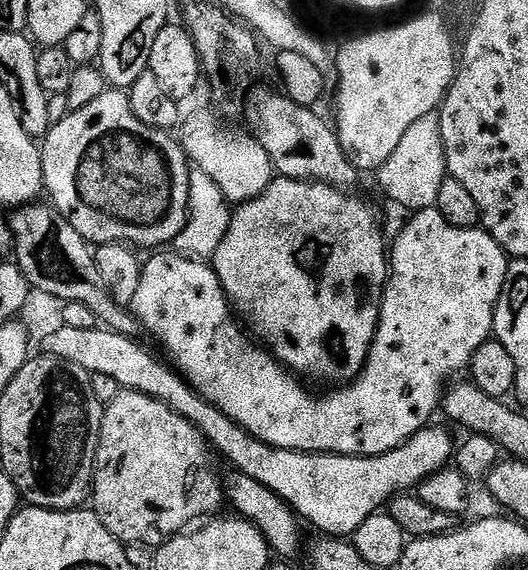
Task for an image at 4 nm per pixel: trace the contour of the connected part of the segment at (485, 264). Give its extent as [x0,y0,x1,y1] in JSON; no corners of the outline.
[131,207,511,455]

